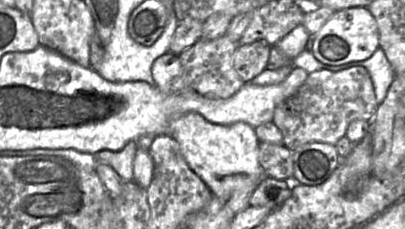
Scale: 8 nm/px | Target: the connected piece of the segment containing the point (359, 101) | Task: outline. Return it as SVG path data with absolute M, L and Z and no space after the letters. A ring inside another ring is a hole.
M352 67L338 72L321 70L308 74L297 92L275 108L273 122L283 135L283 145L294 152L309 143L335 145L345 136L351 122L371 122L377 109L373 83L364 67Z

